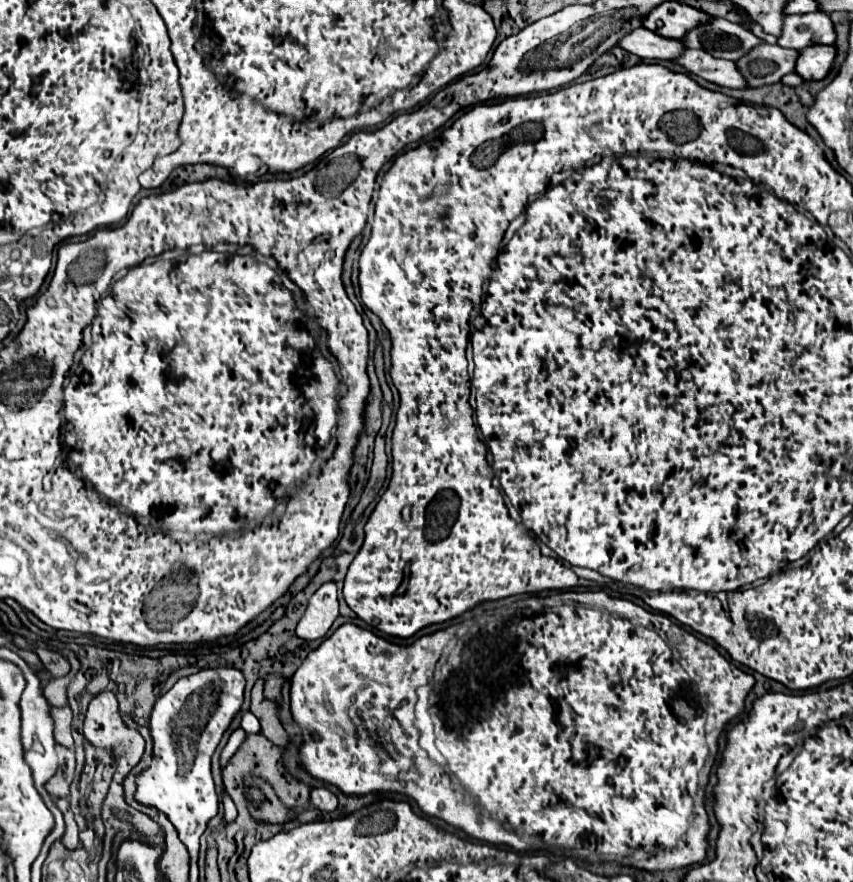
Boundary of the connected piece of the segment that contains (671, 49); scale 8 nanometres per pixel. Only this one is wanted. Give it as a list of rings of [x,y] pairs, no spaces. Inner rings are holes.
[[[647,28],[631,32],[627,38],[619,42],[619,46],[641,58],[655,58],[655,60],[675,60],[683,56],[683,52],[687,50],[681,40],[659,36],[655,32],[649,32]]]

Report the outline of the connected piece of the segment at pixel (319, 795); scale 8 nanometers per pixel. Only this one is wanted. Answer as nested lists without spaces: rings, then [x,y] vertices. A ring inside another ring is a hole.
[[[327,787],[313,789],[310,793],[310,801],[322,812],[334,811],[338,806],[337,797]]]

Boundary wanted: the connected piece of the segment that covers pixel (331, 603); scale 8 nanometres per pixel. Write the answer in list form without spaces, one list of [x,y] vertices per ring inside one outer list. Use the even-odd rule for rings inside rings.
[[[327,582],[311,596],[309,606],[303,618],[299,620],[295,633],[303,640],[319,640],[327,634],[337,614],[339,614],[337,588],[335,582]]]

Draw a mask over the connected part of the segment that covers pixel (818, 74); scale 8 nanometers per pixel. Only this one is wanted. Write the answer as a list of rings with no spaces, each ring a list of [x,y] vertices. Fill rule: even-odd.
[[[821,44],[807,46],[799,52],[795,72],[803,80],[823,80],[831,72],[835,56],[837,56],[835,46],[821,46]]]

